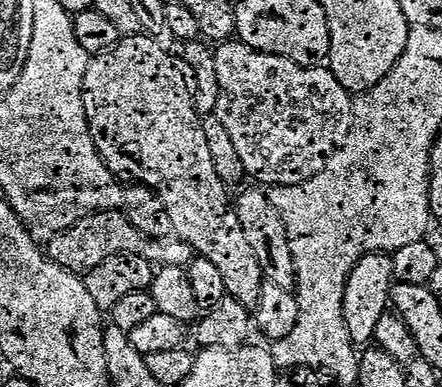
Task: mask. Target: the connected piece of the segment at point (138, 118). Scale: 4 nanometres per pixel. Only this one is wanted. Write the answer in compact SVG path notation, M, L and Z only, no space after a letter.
M139 34L137 36L125 37L119 40L118 45L110 49L110 51L95 55L91 59L88 70L84 74L84 86L82 88L83 106L84 110L87 111L91 137L94 139L95 146L98 148L103 161L107 164L108 170L118 180L142 184L146 188L151 188L160 198L160 202L164 202L164 206L168 206L168 218L172 218L172 226L174 227L173 235L177 239L184 241L189 248L193 248L198 256L208 258L208 262L212 262L212 266L216 266L216 270L220 270L220 278L224 278L227 297L240 302L248 309L253 309L260 302L260 294L262 293L262 285L264 283L264 277L260 268L260 258L256 258L256 250L252 250L248 237L244 235L244 226L240 226L237 207L232 203L232 196L230 200L230 192L226 189L226 184L222 181L222 176L218 173L217 166L214 165L214 152L210 149L210 140L206 137L205 130L202 129L202 124L204 124L203 117L199 116L194 108L194 93L190 77L184 71L181 63L173 55L170 57L150 36L153 35Z

